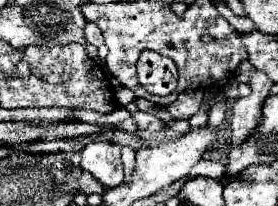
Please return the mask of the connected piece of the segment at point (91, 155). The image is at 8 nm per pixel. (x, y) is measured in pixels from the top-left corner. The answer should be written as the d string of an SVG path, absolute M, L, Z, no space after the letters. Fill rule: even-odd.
M93 142L79 150L81 168L91 172L103 186L115 188L123 182L121 146L113 142Z

